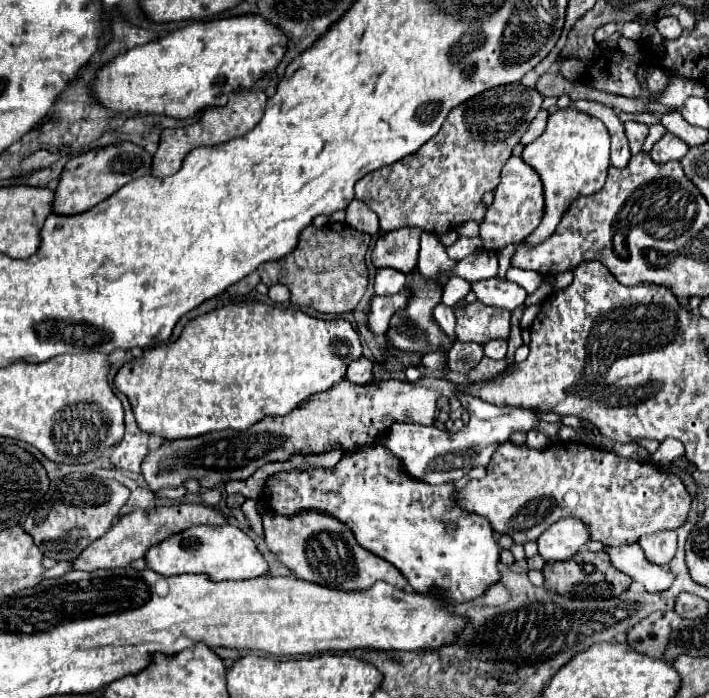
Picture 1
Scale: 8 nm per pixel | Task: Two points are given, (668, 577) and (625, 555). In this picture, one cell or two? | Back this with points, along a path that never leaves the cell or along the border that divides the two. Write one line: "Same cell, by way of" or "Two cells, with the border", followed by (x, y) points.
Same cell, by way of (644, 574)

